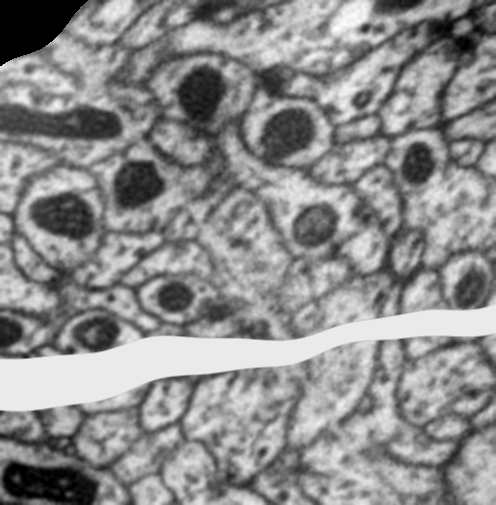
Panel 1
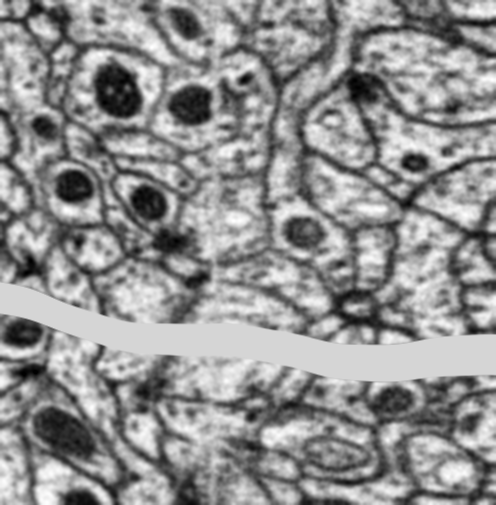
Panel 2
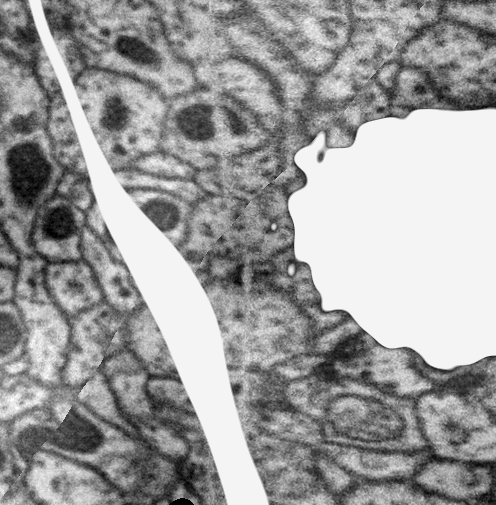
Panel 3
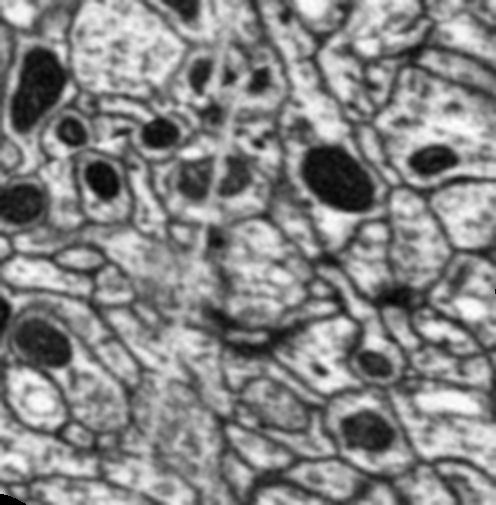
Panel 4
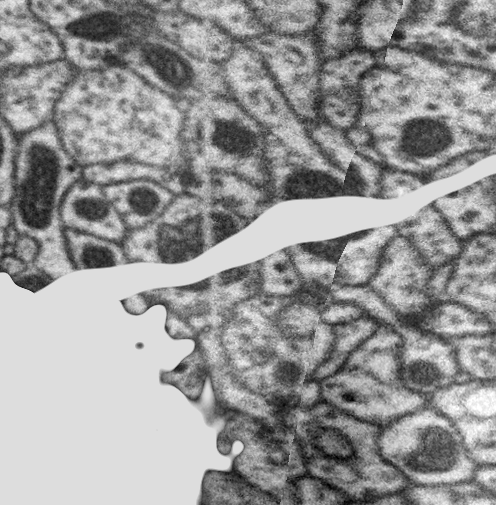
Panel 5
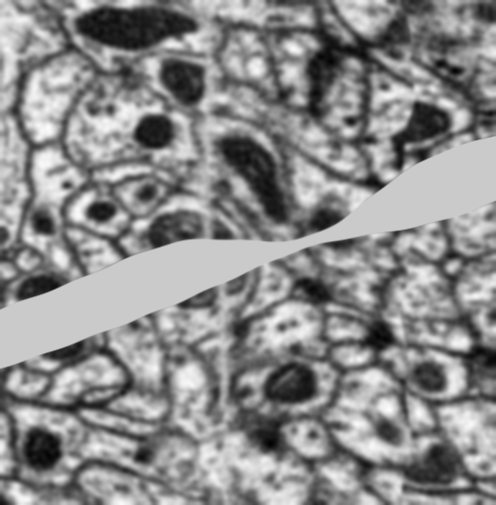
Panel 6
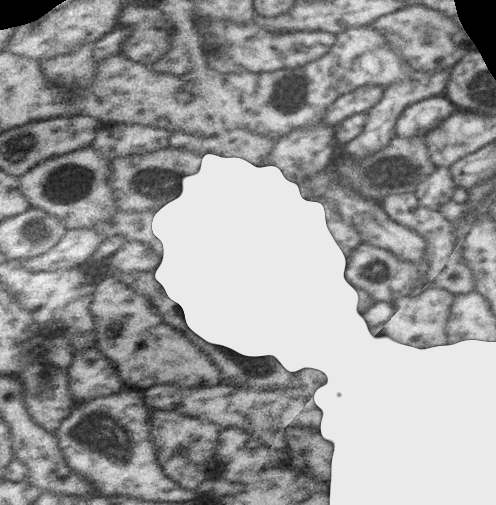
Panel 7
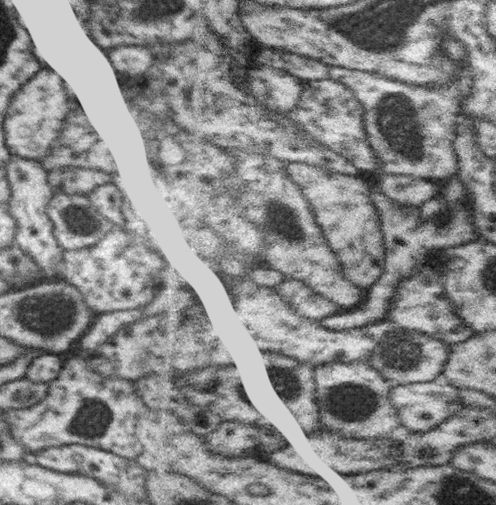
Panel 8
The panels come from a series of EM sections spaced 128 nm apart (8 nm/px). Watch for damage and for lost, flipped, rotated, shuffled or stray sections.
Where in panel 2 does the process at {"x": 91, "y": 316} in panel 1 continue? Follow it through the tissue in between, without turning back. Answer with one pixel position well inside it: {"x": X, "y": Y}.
{"x": 73, "y": 195}

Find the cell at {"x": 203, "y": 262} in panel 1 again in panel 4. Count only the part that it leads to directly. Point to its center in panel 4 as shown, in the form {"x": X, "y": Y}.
{"x": 128, "y": 108}

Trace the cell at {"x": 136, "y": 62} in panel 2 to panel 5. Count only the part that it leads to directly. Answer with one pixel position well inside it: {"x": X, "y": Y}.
{"x": 111, "y": 116}

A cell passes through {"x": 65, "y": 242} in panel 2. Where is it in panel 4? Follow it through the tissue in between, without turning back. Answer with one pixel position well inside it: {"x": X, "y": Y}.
{"x": 106, "y": 199}

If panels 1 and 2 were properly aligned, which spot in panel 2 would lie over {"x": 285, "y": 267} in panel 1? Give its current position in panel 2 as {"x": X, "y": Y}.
{"x": 257, "y": 244}

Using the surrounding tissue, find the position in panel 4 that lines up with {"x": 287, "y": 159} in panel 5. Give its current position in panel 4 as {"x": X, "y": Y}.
{"x": 313, "y": 134}

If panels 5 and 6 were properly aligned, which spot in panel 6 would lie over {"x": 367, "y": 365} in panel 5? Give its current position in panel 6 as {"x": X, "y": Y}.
{"x": 366, "y": 396}

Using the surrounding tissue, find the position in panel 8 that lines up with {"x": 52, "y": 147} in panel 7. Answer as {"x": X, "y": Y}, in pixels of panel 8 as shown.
{"x": 350, "y": 441}

